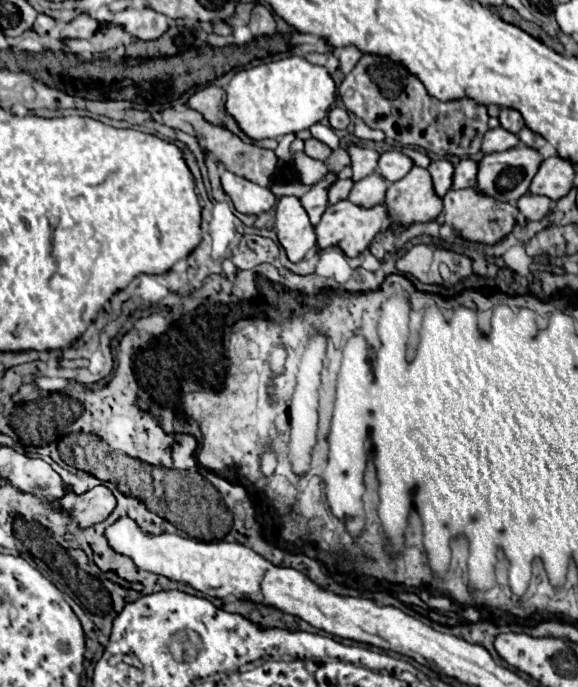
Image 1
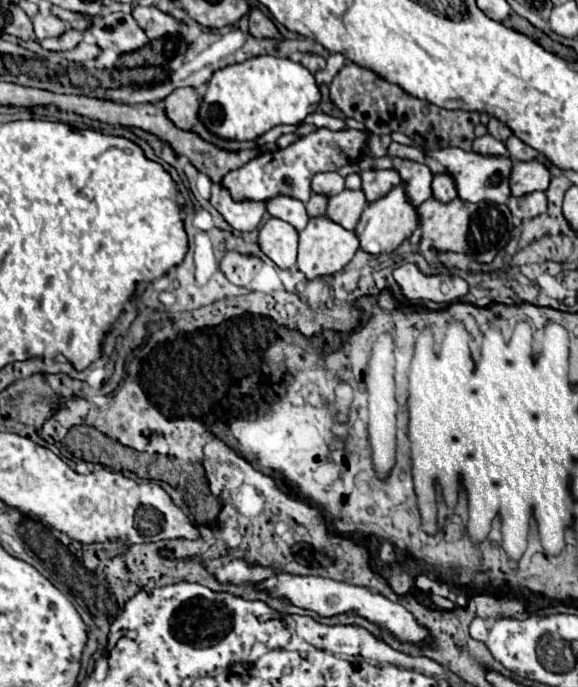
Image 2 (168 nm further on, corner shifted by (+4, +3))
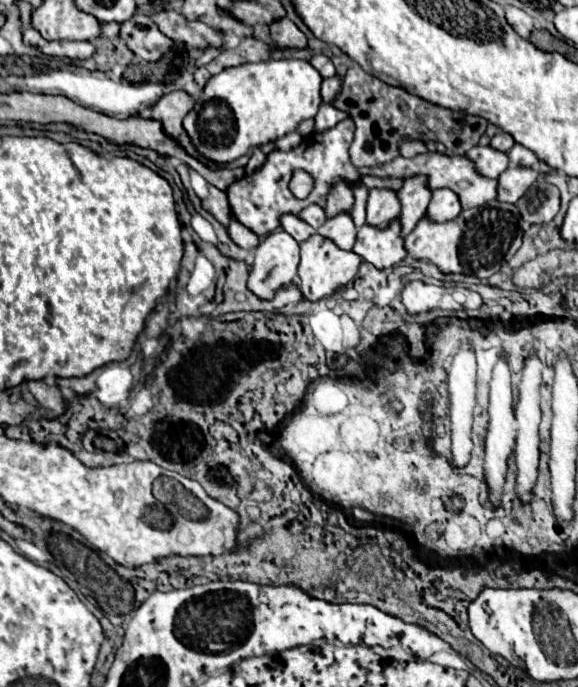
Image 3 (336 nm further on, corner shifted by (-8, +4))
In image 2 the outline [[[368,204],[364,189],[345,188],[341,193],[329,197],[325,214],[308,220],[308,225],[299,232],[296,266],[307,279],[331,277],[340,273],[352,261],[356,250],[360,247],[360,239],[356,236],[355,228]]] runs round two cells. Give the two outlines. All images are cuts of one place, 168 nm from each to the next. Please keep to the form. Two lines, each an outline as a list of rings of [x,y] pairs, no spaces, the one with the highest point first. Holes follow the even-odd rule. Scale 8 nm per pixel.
[[[345,188],[341,193],[329,197],[325,215],[336,221],[336,224],[342,225],[344,229],[355,230],[361,213],[364,212],[368,204],[364,189]]]
[[[325,214],[311,217],[305,229],[299,232],[296,268],[300,269],[309,280],[331,277],[333,274],[340,273],[352,261],[359,247],[360,239],[356,236],[356,230],[344,229]]]

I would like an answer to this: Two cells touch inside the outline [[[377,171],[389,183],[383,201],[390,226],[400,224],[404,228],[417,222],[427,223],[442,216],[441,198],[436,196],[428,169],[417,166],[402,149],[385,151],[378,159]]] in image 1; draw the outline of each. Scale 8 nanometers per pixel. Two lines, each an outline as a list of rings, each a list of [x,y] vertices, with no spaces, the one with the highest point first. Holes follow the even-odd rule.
[[[394,147],[381,154],[378,159],[377,171],[384,180],[392,183],[404,178],[414,164],[414,161],[403,153],[402,149],[398,149],[396,152],[396,147]]]
[[[417,164],[412,166],[412,169],[404,178],[397,182],[389,183],[389,190],[386,190],[383,205],[390,226],[400,224],[404,228],[409,227],[411,224],[415,225],[417,222],[427,223],[438,219],[442,216],[443,210],[441,198],[436,196],[436,192],[434,192],[432,178],[428,169],[421,168]]]

